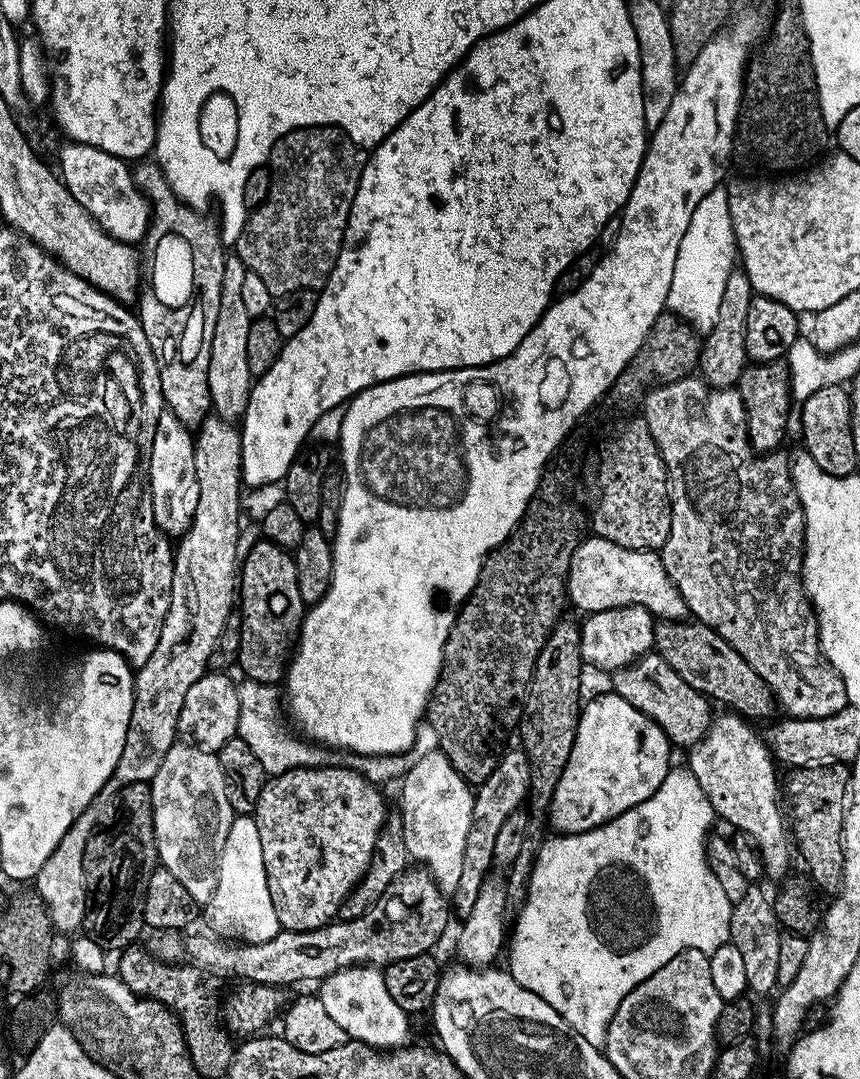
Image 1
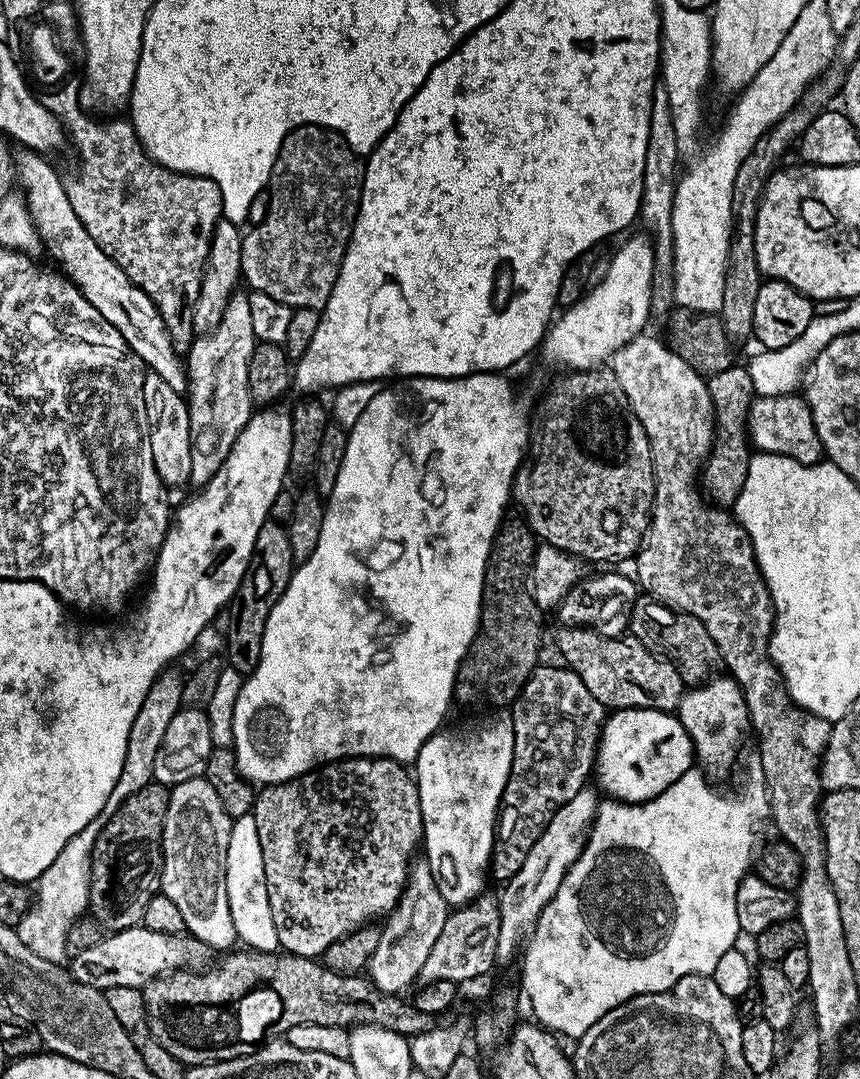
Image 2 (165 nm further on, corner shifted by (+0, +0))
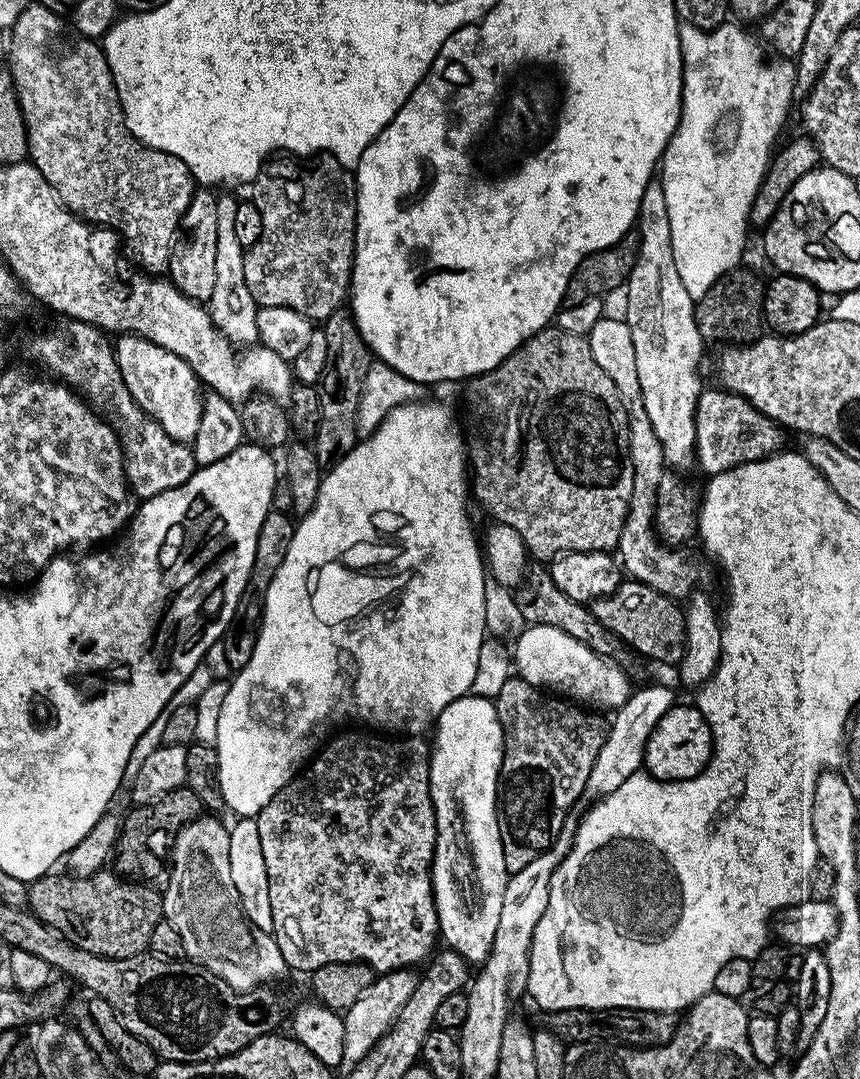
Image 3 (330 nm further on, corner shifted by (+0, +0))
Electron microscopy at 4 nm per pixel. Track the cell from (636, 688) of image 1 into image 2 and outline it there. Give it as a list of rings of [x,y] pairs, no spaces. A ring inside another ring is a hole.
[[[560,626],[556,632],[556,648],[565,665],[586,682],[586,690],[602,702],[605,709],[653,708],[675,713],[684,697],[686,686],[674,666],[631,634],[603,636],[592,628]]]

